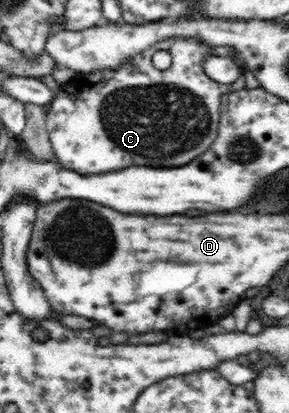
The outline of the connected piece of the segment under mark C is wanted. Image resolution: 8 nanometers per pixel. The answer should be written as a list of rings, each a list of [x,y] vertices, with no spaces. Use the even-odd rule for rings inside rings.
[[[169,38],[155,42],[115,69],[82,73],[60,85],[47,106],[46,114],[49,140],[56,161],[78,174],[104,174],[128,166],[174,168],[204,154],[204,150],[208,150],[208,146],[217,138],[223,94],[245,86],[244,78],[236,77],[232,84],[220,84],[210,79],[202,67],[208,52],[208,45],[200,39]],[[158,50],[166,50],[172,56],[171,65],[166,70],[156,69],[152,63],[152,55]]]

